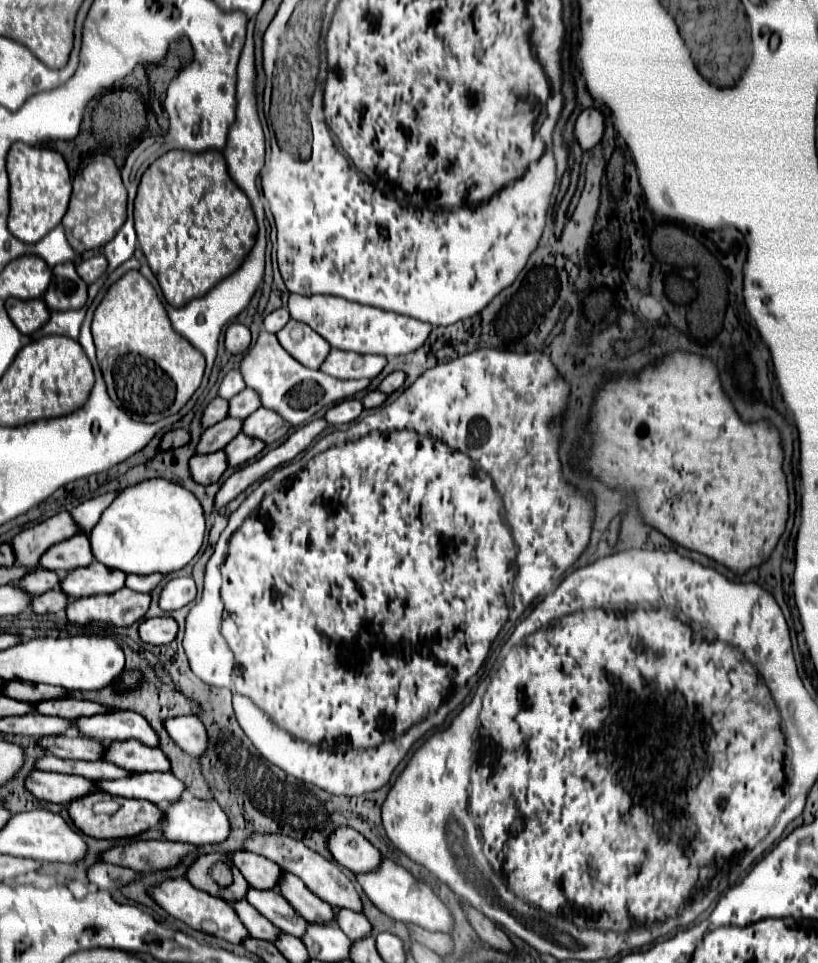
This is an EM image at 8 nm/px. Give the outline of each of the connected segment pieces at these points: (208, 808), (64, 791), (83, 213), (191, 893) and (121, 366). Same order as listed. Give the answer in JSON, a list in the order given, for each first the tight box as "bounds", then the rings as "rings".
[{"bounds":[163,799,231,845],"rings":[[[181,799],[165,811],[163,833],[171,841],[217,845],[231,833],[231,823],[217,801]]]},{"bounds":[27,771,99,803],"rings":[[[33,771],[27,777],[27,789],[33,795],[37,795],[37,799],[51,803],[71,803],[75,799],[99,791],[93,779],[63,775],[63,773],[47,773],[47,771]]]},{"bounds":[63,155,127,253],"rings":[[[97,155],[83,161],[73,177],[73,195],[63,217],[67,241],[77,253],[103,247],[109,243],[127,219],[127,189],[121,183],[121,173],[109,155]]]},{"bounds":[151,879,249,945],"rings":[[[169,879],[165,881],[163,885],[159,887],[153,887],[151,889],[151,897],[169,913],[173,915],[175,919],[183,921],[185,925],[193,927],[193,929],[199,929],[199,931],[205,931],[205,933],[211,933],[215,937],[221,937],[229,943],[235,943],[235,945],[241,945],[245,939],[249,939],[249,931],[245,929],[245,925],[241,923],[241,919],[237,917],[235,909],[219,899],[219,897],[211,897],[207,895],[205,891],[199,891],[195,889],[187,879]]]},{"bounds":[91,271,205,423],"rings":[[[139,271],[125,273],[109,287],[95,309],[91,329],[107,393],[131,419],[157,423],[181,411],[199,389],[205,371],[203,355],[171,327],[155,287]]]}]

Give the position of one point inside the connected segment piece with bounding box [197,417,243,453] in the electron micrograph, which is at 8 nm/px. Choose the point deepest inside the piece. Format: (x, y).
(215, 438)

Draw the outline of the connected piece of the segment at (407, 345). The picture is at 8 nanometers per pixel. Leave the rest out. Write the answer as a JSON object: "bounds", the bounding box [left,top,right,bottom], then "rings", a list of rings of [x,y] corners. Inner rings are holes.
{"bounds":[289,295,433,357],"rings":[[[291,295],[289,299],[289,313],[295,321],[307,323],[313,331],[317,331],[331,347],[355,351],[355,353],[377,353],[383,357],[397,357],[407,355],[415,349],[419,349],[429,333],[433,331],[431,323],[423,323],[413,317],[405,317],[393,311],[383,311],[371,305],[361,305],[347,301],[343,297],[333,295]]]}

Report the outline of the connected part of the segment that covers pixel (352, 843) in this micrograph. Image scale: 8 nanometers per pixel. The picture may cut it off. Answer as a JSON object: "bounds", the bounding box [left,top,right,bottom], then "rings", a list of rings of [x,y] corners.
{"bounds":[331,827,383,875],"rings":[[[339,827],[339,831],[331,835],[331,853],[339,865],[347,867],[355,875],[371,873],[383,861],[383,855],[351,827]]]}

